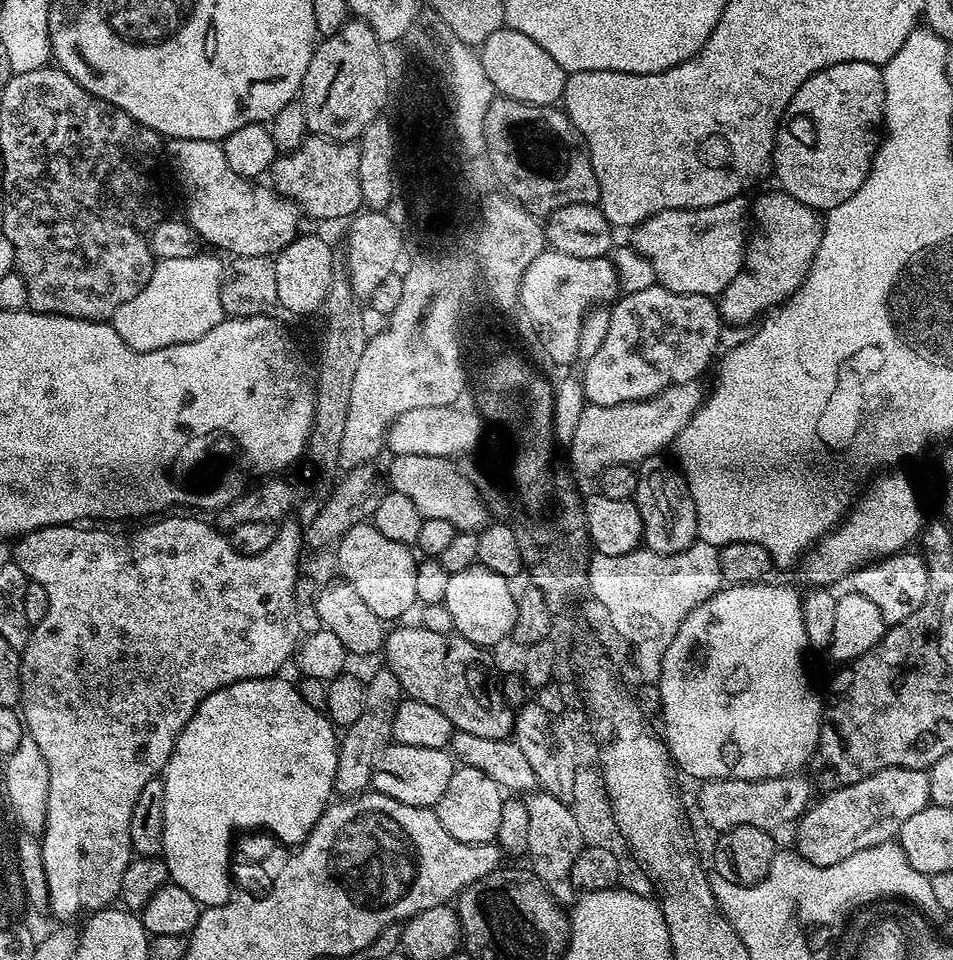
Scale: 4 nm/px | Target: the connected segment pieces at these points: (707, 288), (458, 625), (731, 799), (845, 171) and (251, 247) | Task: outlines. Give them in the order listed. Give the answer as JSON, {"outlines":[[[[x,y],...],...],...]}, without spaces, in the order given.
{"outlines":[[[[743,195],[709,208],[667,208],[646,218],[631,229],[635,255],[641,257],[654,270],[656,284],[671,292],[699,294],[719,297],[724,287],[743,269],[746,251],[746,231],[744,223],[750,220],[750,204]]],[[[473,566],[461,572],[451,573],[446,582],[444,605],[450,610],[453,629],[472,644],[479,644],[485,650],[492,650],[496,644],[509,639],[512,627],[516,625],[518,596],[510,585],[509,577],[494,574]]],[[[804,774],[779,776],[769,780],[713,780],[700,788],[700,812],[717,833],[728,832],[738,826],[758,826],[777,830],[783,824],[799,821],[813,803],[814,784]]],[[[847,60],[815,72],[810,78],[806,78],[806,82],[802,82],[802,86],[798,86],[794,98],[784,111],[784,119],[776,129],[774,173],[780,179],[779,187],[811,208],[837,208],[859,190],[862,182],[866,182],[872,169],[872,159],[878,151],[878,133],[881,131],[883,118],[884,73],[881,65]]],[[[173,139],[166,148],[166,152],[170,154],[170,160],[176,174],[176,178],[180,184],[180,188],[184,194],[184,202],[186,204],[186,213],[184,213],[185,219],[193,229],[195,229],[197,237],[208,243],[222,248],[230,252],[232,256],[267,256],[273,255],[279,252],[281,249],[286,247],[289,242],[299,233],[300,228],[298,228],[298,218],[300,219],[300,211],[298,207],[290,200],[285,199],[284,197],[279,196],[273,189],[269,187],[262,188],[260,186],[254,186],[247,177],[240,176],[230,169],[230,164],[226,160],[225,152],[223,147],[215,140],[206,140],[206,139]]]]}

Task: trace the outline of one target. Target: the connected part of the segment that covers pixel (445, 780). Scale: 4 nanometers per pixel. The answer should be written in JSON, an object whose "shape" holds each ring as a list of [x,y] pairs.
{"shape":[[[392,742],[380,753],[375,772],[372,773],[371,787],[398,802],[406,802],[406,806],[432,808],[440,801],[442,794],[446,794],[446,786],[450,786],[453,771],[454,757],[451,751],[443,748],[427,748],[426,746],[406,746]]]}

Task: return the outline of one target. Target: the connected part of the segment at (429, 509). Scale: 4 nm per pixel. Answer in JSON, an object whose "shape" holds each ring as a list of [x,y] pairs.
{"shape":[[[397,456],[391,461],[392,484],[391,491],[406,494],[414,506],[426,518],[446,518],[462,532],[476,532],[476,506],[478,508],[478,493],[472,481],[463,472],[452,465],[453,461],[446,456]]]}

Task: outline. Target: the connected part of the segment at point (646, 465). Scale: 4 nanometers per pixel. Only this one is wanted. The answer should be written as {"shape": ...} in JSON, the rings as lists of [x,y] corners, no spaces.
{"shape":[[[657,454],[641,463],[638,468],[638,486],[634,503],[640,511],[644,527],[643,547],[662,555],[684,552],[698,540],[696,534],[696,507],[688,493],[683,471],[675,463],[663,460]]]}

